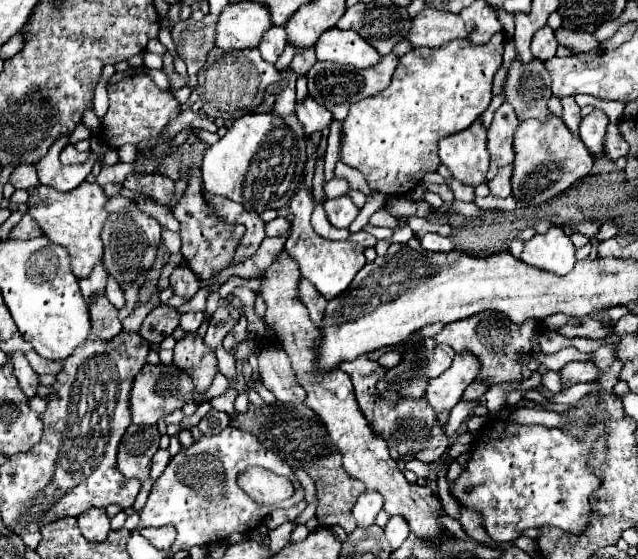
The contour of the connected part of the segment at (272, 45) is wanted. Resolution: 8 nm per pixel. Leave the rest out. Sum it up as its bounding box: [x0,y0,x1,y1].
[259,27,287,63]

